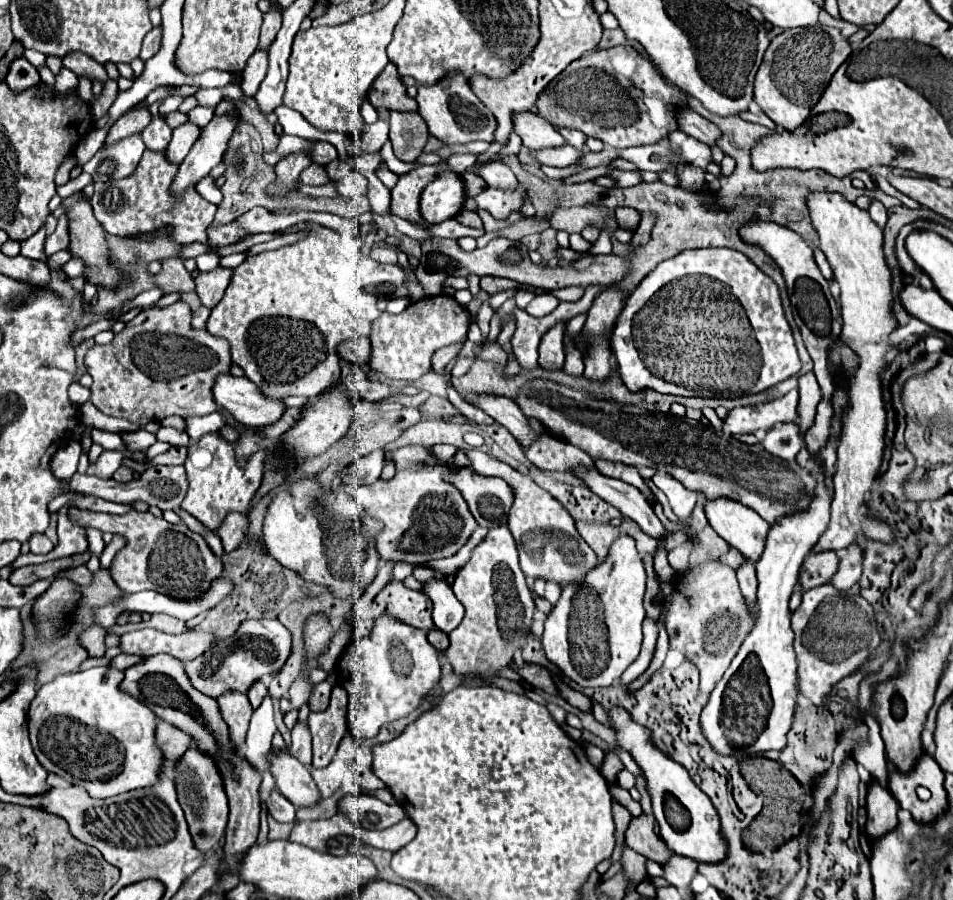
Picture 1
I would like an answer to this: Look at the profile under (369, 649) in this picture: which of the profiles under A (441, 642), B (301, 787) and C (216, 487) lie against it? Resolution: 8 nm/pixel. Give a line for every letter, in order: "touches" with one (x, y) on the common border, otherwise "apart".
A: touches (430, 643)
B: apart
C: apart

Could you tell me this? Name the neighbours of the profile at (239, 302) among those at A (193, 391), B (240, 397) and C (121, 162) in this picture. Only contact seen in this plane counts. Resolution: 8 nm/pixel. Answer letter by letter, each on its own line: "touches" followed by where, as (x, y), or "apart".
A: touches (222, 338)
B: touches (263, 394)
C: apart

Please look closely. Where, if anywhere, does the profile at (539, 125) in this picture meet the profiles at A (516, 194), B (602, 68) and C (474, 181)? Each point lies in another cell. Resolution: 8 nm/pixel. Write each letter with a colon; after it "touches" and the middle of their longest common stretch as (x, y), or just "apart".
A: apart
B: touches (548, 122)
C: apart

